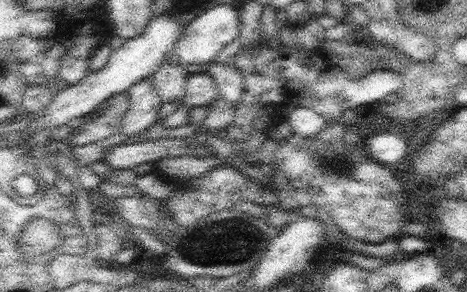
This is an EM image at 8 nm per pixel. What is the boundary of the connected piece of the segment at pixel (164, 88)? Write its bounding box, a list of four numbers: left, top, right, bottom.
[150,62,188,104]

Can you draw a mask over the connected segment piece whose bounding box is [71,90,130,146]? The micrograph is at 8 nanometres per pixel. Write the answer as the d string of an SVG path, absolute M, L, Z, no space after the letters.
M129 90L105 100L94 110L91 123L82 125L75 135L72 136L72 146L84 146L98 140L104 140L110 135L120 132L123 118L130 106Z

